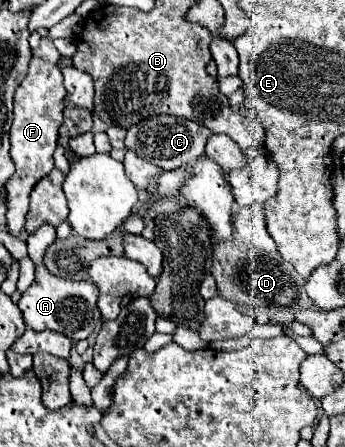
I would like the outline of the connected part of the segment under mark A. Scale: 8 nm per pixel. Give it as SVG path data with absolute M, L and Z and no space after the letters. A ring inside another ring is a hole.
M42 225L36 233L32 233L26 243L28 243L28 255L36 263L36 277L32 285L22 293L22 299L18 301L18 307L22 311L24 323L34 329L34 331L58 331L70 337L72 341L78 339L88 339L88 335L94 331L96 321L100 319L100 311L96 307L98 299L98 287L94 287L88 281L72 281L72 279L62 279L54 277L48 273L48 269L42 265L42 251L54 241L56 229L50 225Z

